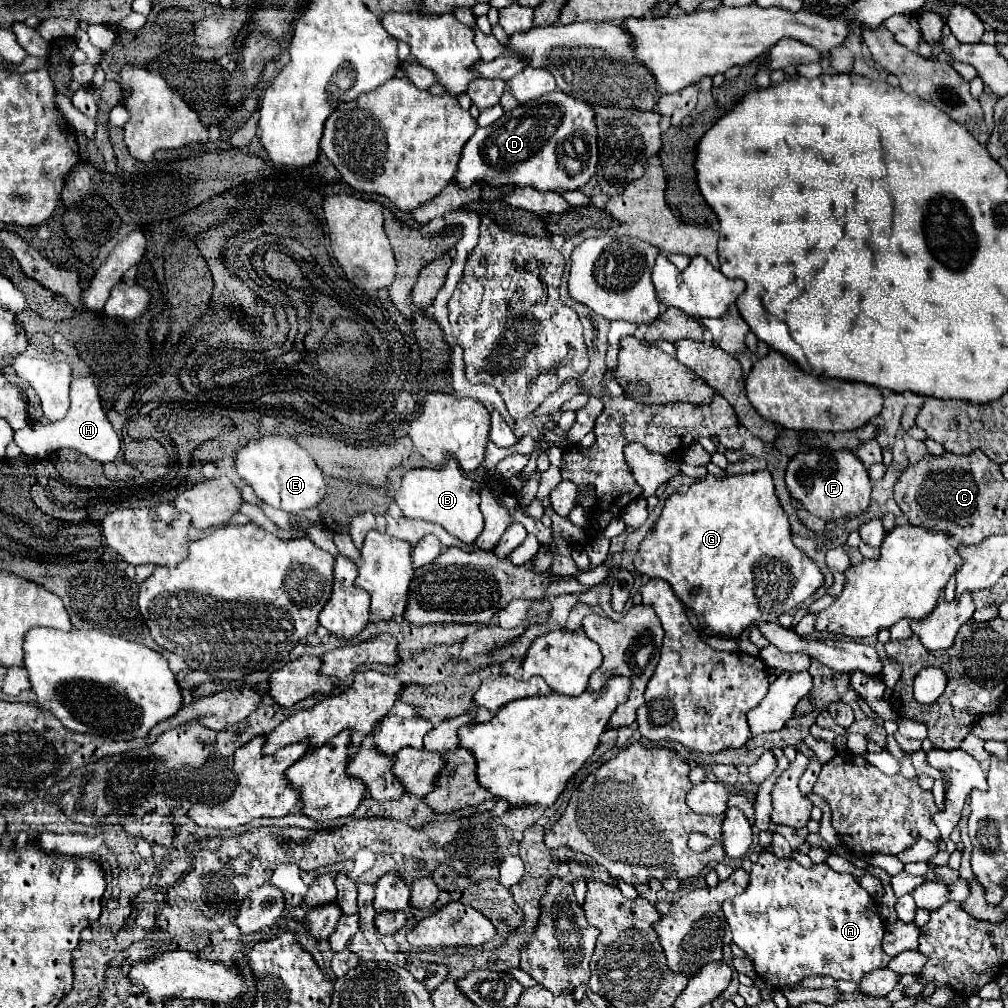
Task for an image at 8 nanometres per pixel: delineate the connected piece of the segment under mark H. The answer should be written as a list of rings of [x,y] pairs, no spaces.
[[[93,375],[75,377],[71,381],[69,397],[71,397],[71,407],[69,407],[69,413],[61,421],[51,423],[51,427],[35,427],[35,425],[31,427],[31,425],[27,425],[27,427],[23,427],[15,433],[15,443],[21,447],[21,451],[25,455],[31,455],[31,457],[37,457],[37,459],[45,459],[53,451],[67,447],[67,449],[75,449],[83,455],[99,455],[101,463],[113,461],[119,453],[119,437],[113,431],[113,427],[111,427],[111,423],[109,423],[109,419],[103,411],[101,397],[99,397]]]

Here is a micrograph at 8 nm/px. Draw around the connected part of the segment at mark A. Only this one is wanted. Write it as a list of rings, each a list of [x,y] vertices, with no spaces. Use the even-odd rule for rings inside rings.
[[[763,851],[759,853],[759,861],[753,863],[749,887],[741,895],[725,901],[723,913],[733,933],[733,943],[747,953],[759,977],[777,989],[797,985],[809,975],[831,975],[833,979],[861,983],[869,971],[885,969],[891,961],[881,947],[885,923],[877,909],[873,909],[871,895],[859,885],[855,875],[837,873],[827,863],[805,869],[795,859],[779,859]]]

